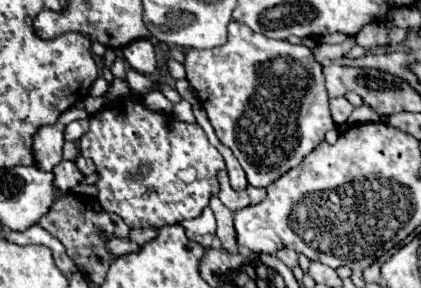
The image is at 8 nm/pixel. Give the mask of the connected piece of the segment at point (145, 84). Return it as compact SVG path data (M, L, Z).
M132 68L126 74L126 82L128 82L132 94L136 94L136 96L144 96L154 88L154 80L150 80L148 76L144 76L144 74L140 74L140 72L132 70Z

